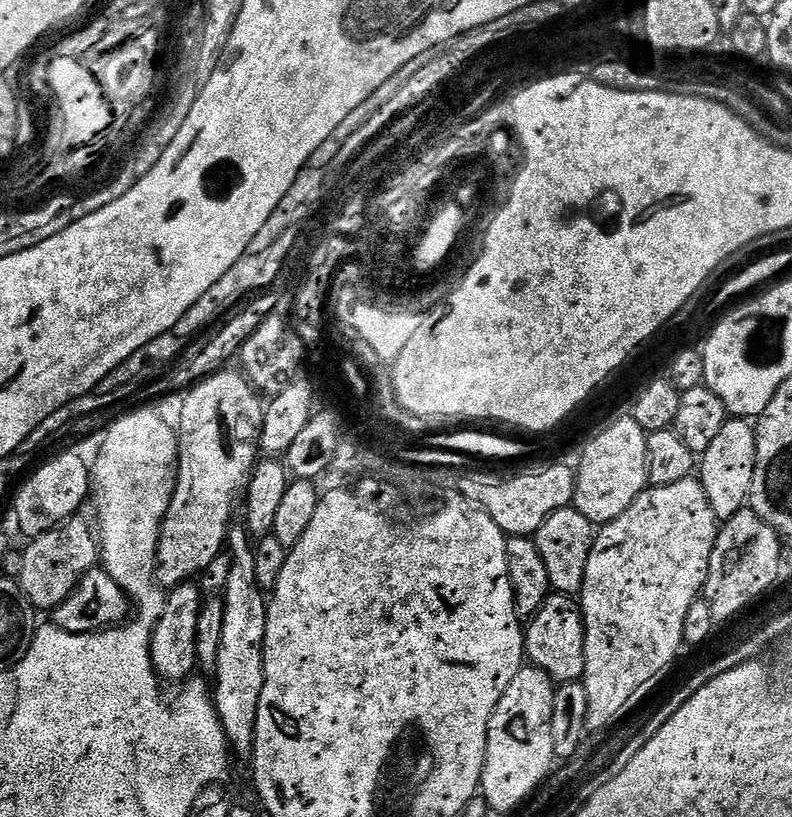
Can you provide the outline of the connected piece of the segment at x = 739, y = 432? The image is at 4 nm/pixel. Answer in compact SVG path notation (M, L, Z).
M744 418L725 419L722 430L718 430L714 442L710 442L710 446L706 446L706 450L698 460L698 479L717 521L723 522L731 516L737 516L748 504L755 465L755 427Z

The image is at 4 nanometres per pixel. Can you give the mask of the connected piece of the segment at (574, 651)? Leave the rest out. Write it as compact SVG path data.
M550 594L544 599L535 616L527 621L524 628L523 655L529 656L531 667L541 668L557 685L579 681L584 674L584 618L577 601L568 594Z

